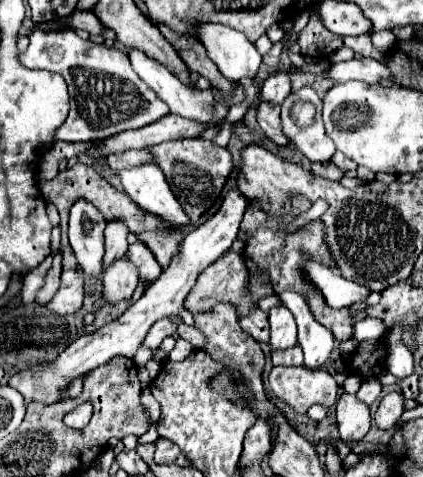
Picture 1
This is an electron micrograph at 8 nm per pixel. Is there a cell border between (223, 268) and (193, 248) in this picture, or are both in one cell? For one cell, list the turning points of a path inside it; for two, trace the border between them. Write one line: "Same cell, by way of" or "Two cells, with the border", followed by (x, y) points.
Two cells, with the border (193, 313), (184, 308), (184, 301), (196, 284), (197, 278), (206, 267), (209, 267), (209, 264), (214, 263), (219, 256), (230, 251)

